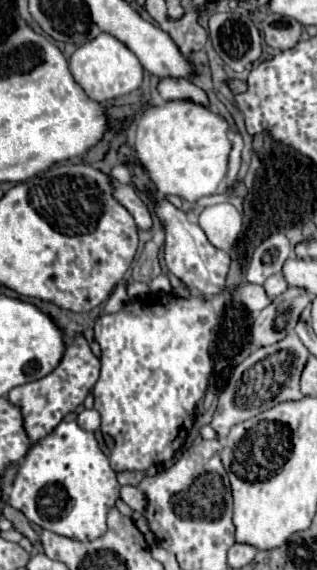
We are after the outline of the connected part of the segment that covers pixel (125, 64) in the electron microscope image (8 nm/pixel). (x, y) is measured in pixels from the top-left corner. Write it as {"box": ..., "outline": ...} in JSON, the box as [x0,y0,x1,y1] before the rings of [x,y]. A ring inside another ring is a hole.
{"box":[68,34,144,102],"outline":[[[100,34],[98,38],[80,46],[70,56],[68,64],[70,64],[70,72],[72,72],[74,80],[82,86],[86,96],[94,102],[114,102],[130,92],[134,92],[136,88],[140,88],[142,78],[144,78],[140,60],[122,42],[118,42],[110,34]]]}

